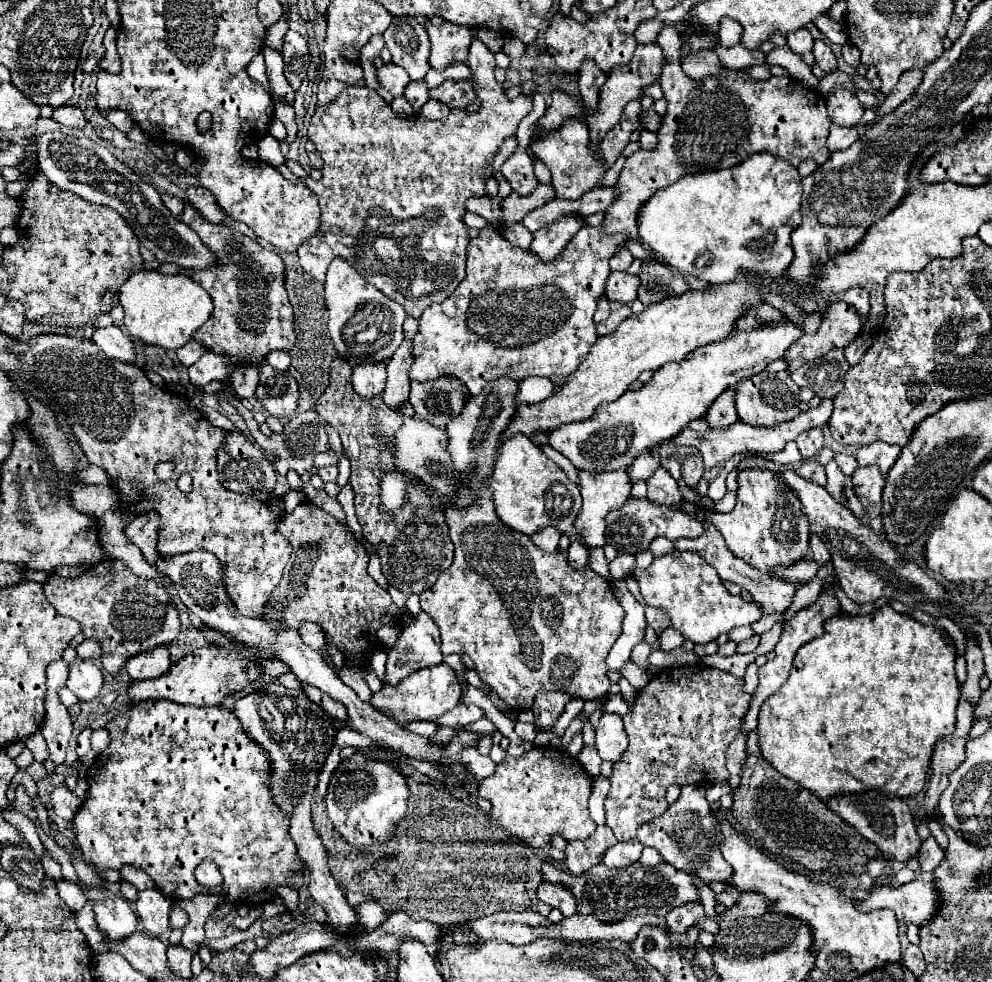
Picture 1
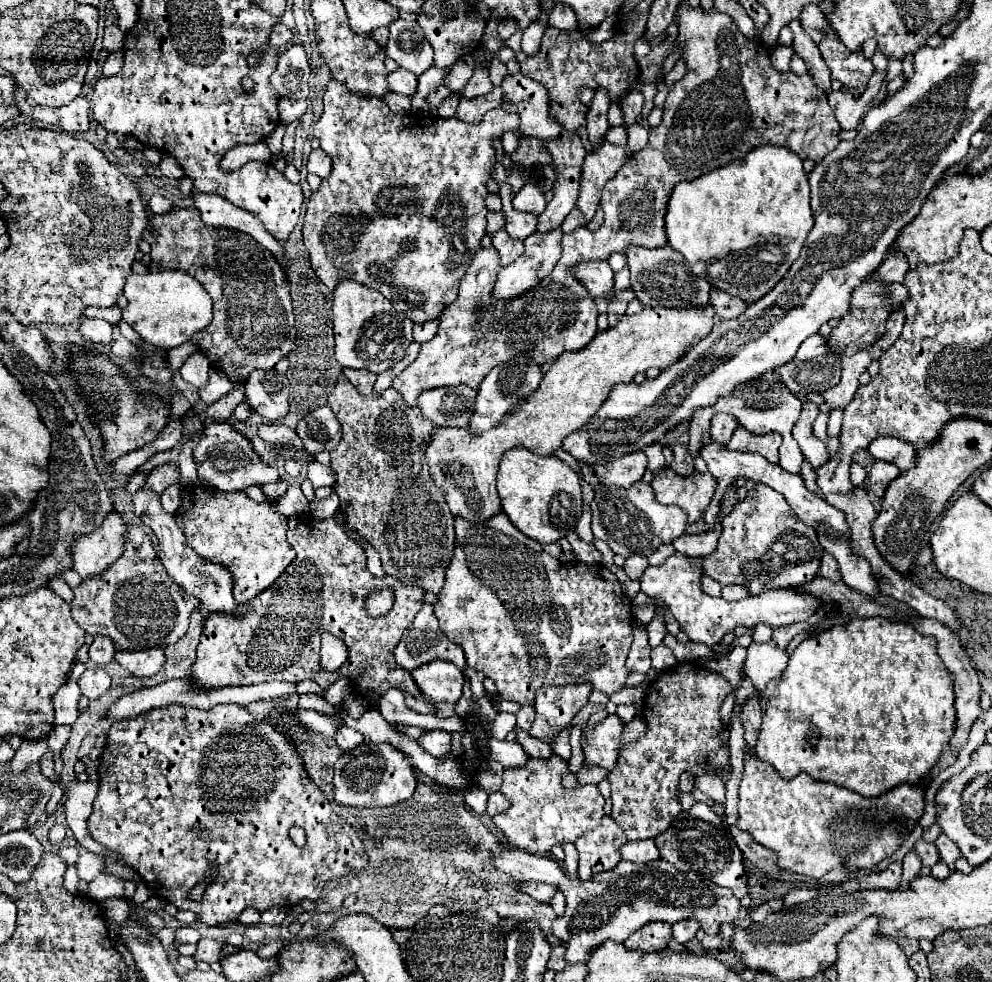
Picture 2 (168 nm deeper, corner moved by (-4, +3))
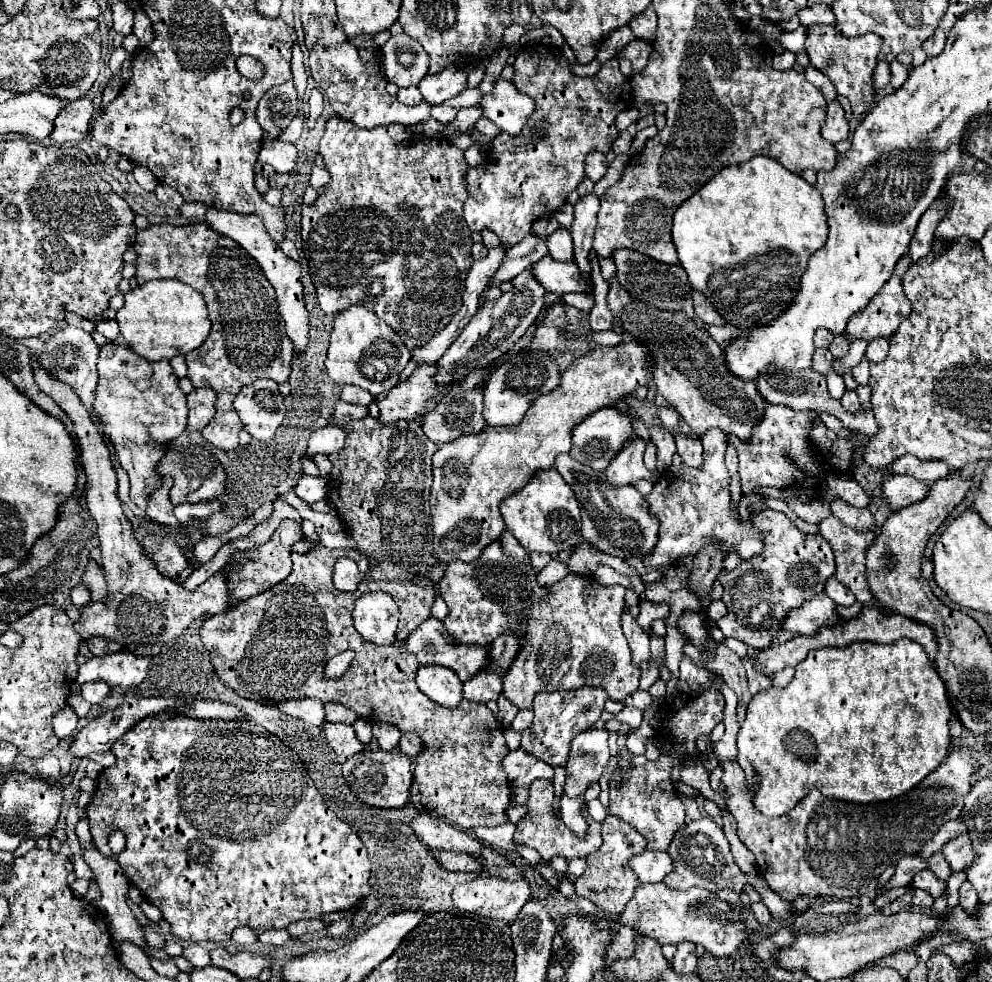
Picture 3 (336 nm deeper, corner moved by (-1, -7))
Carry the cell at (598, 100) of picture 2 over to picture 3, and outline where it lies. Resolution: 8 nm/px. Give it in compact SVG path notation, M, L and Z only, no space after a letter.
M592 151L592 155L586 157L586 175L596 183L598 179L604 177L606 171L608 171L606 155L602 155L600 151Z

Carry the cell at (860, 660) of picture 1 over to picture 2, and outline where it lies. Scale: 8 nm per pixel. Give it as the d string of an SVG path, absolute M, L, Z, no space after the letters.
M871 617L865 621L851 621L849 625L833 627L817 635L815 639L801 641L801 645L791 655L789 667L785 669L785 673L767 683L767 687L761 693L761 703L765 703L765 709L763 709L763 723L759 727L759 737L755 745L755 755L771 763L783 779L791 779L797 773L805 771L811 777L817 777L819 781L829 781L833 785L847 787L863 797L879 797L881 793L887 793L897 785L903 785L903 783L915 785L923 777L927 777L931 767L939 761L943 745L947 745L949 739L953 737L953 721L955 721L953 701L955 701L953 683L951 683L947 669L943 669L941 659L937 657L937 641L933 641L933 637L925 637L917 633L909 623L885 621L881 617Z

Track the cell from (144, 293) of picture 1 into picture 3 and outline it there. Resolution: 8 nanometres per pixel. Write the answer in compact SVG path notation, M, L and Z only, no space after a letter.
M158 279L158 281L148 281L146 285L138 285L130 289L124 295L124 307L116 313L116 321L120 323L120 333L126 341L126 345L146 357L148 361L160 361L160 359L172 359L176 355L186 355L188 351L200 347L208 333L210 333L210 319L206 311L206 303L198 291L194 291L190 285L184 285L182 281L176 279Z

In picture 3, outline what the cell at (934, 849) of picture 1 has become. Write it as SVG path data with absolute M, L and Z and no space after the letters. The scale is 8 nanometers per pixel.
M958 835L956 839L950 839L950 841L942 847L940 853L942 853L944 859L950 863L950 867L952 867L954 873L962 871L964 867L968 867L968 865L974 861L974 851L972 851L972 847L970 847L968 835Z

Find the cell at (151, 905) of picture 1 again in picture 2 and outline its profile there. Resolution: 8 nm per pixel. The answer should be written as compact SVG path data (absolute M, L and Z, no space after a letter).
M183 925L183 927L177 929L177 941L179 941L179 943L193 943L193 945L197 945L199 939L201 939L201 935L199 935L199 931L193 929L193 927Z

